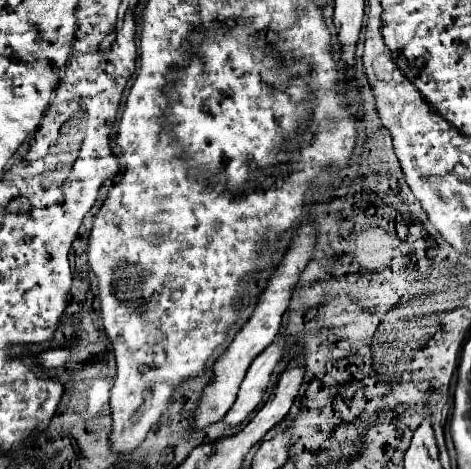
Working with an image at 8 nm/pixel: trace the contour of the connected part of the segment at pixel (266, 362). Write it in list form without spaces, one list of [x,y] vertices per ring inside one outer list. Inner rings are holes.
[[[274,342],[258,358],[254,358],[254,362],[250,364],[250,368],[246,372],[246,378],[240,386],[240,392],[238,392],[238,398],[236,398],[234,406],[224,416],[226,424],[238,426],[250,416],[250,412],[256,410],[256,406],[262,402],[262,396],[268,388],[272,370],[280,362],[282,350],[284,350],[284,342]]]

